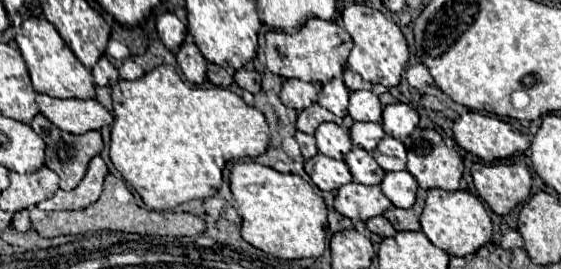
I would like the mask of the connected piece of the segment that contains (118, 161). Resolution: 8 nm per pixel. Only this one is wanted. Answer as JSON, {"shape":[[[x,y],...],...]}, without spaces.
{"shape":[[[160,65],[160,67],[144,73],[140,79],[134,79],[134,81],[120,79],[112,87],[112,101],[114,101],[114,125],[112,125],[112,141],[110,141],[110,159],[112,159],[114,167],[118,169],[118,173],[138,191],[138,195],[142,197],[146,207],[154,209],[154,211],[166,211],[166,209],[172,209],[180,203],[192,201],[192,199],[204,199],[204,197],[216,195],[218,189],[220,189],[220,183],[222,183],[222,169],[226,167],[226,163],[238,161],[238,159],[244,159],[244,157],[258,157],[266,151],[266,147],[270,143],[270,129],[268,129],[268,123],[266,123],[266,117],[256,107],[246,105],[240,95],[236,95],[228,89],[222,89],[222,87],[202,89],[202,87],[190,85],[190,83],[180,79],[180,75],[176,73],[176,69],[172,65]]]}

